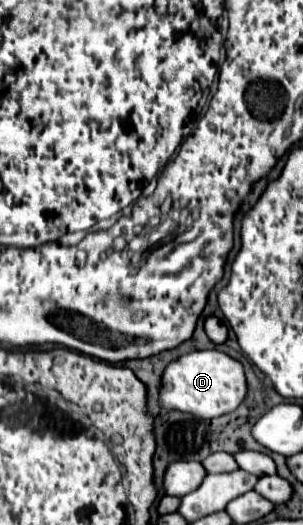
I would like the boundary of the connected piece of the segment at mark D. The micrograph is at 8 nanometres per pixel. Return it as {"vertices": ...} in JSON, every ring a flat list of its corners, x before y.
{"vertices":[[194,350,172,360,160,378,160,408,178,410,198,418,216,418,240,406,246,396,244,368,220,350]]}

